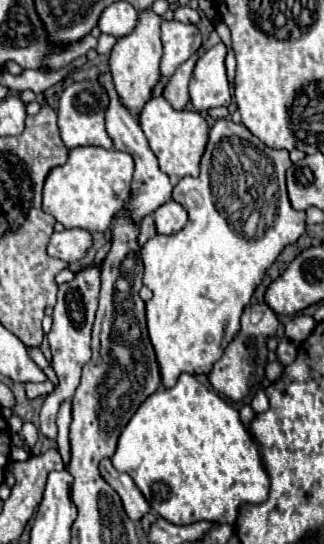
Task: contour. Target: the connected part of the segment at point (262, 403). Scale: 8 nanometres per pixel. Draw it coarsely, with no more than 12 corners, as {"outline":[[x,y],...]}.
{"outline":[[263,389],[255,394],[250,406],[255,414],[268,410],[269,401]]}

